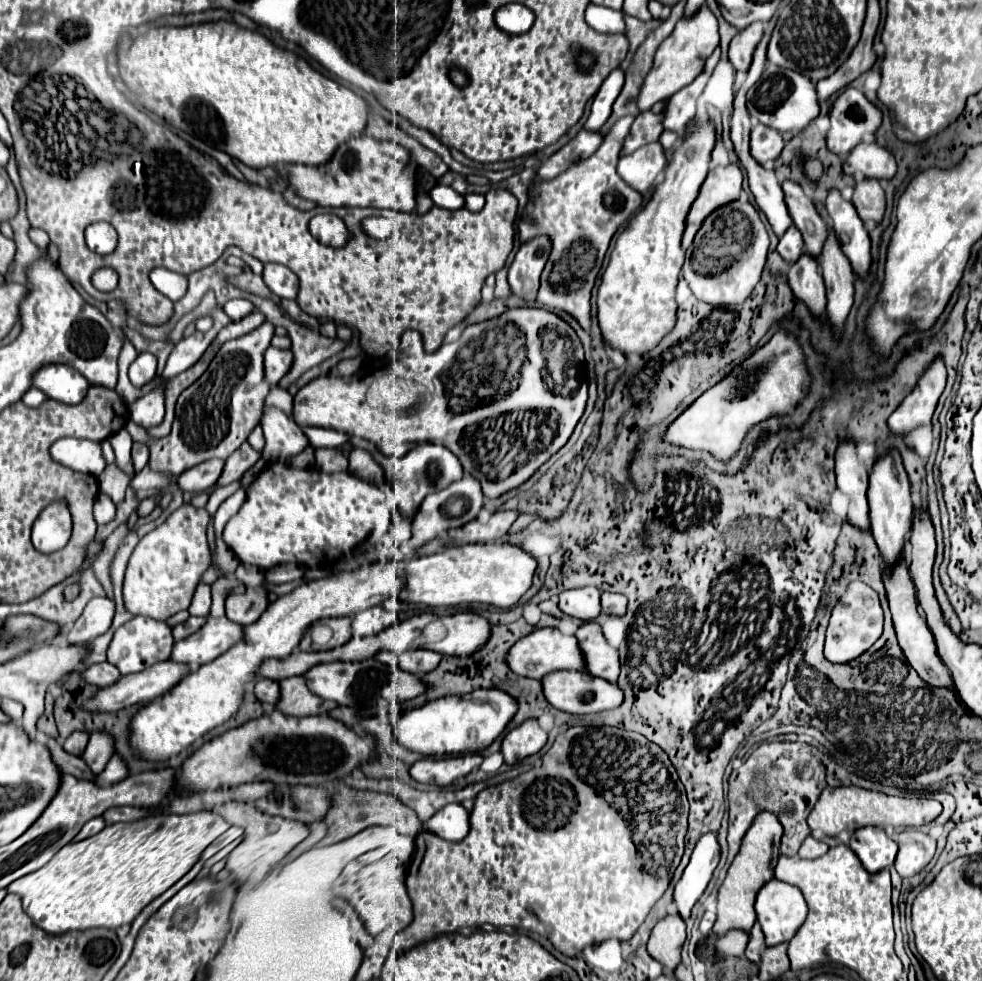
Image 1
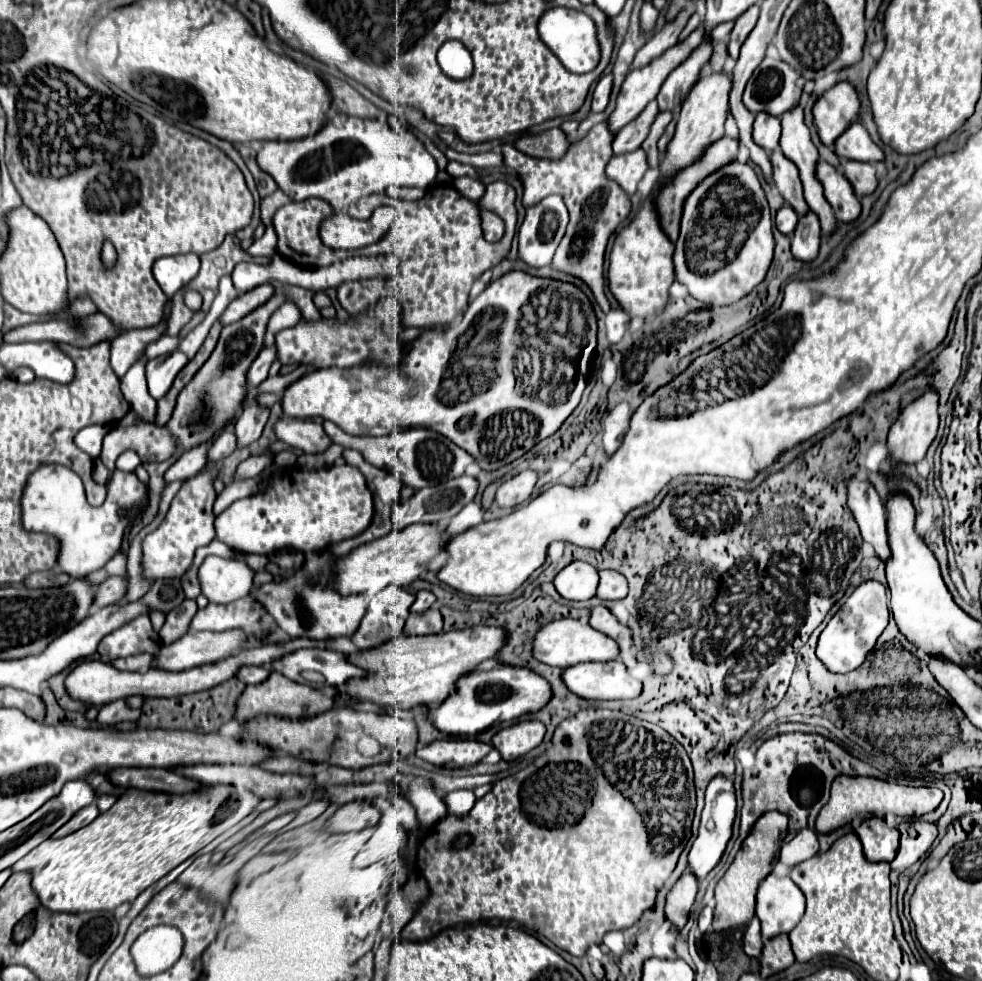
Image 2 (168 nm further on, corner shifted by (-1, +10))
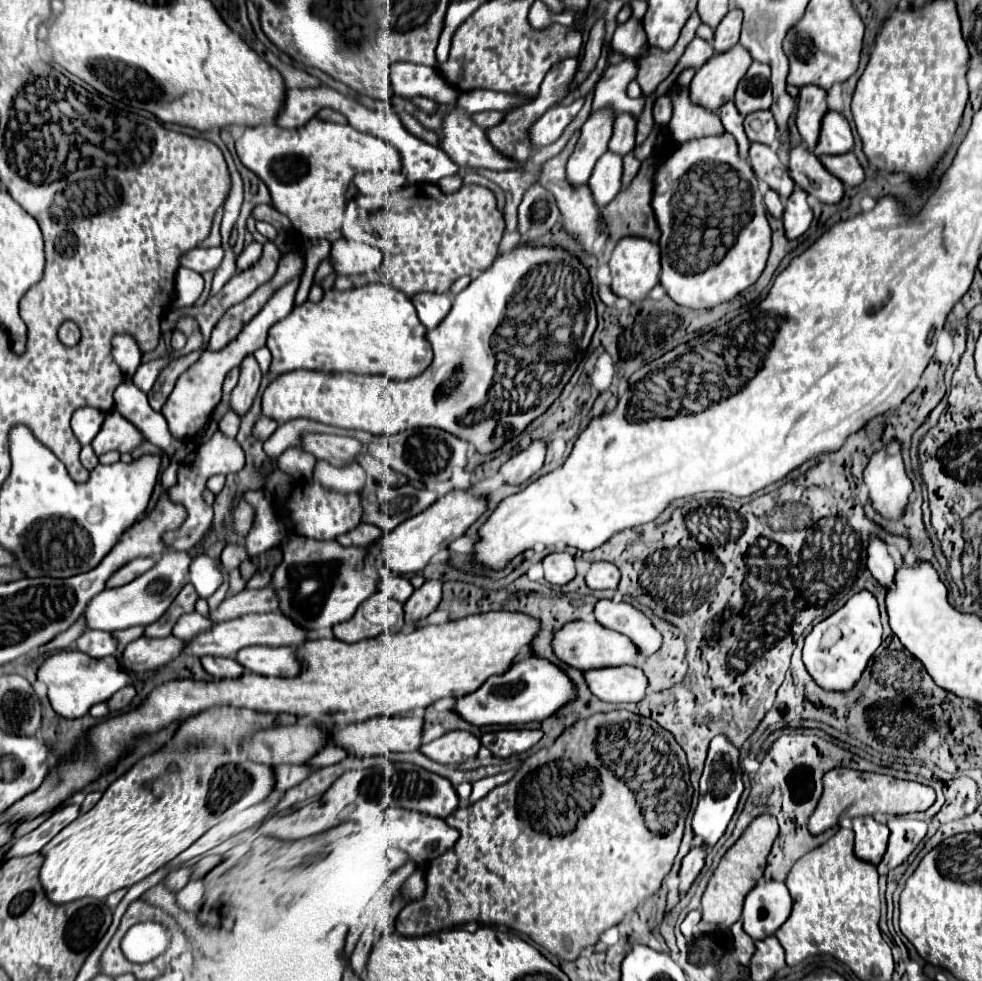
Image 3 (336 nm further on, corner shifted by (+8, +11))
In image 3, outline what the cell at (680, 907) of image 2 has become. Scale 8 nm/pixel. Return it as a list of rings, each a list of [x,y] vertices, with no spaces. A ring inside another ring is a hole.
[[[697,845],[697,847],[693,847],[693,849],[685,855],[683,865],[681,865],[681,871],[679,871],[679,879],[681,879],[679,891],[681,891],[681,895],[687,893],[687,889],[691,887],[691,883],[695,881],[695,877],[699,875],[699,871],[703,869],[703,865],[705,865],[705,855],[707,855],[707,847],[705,847],[705,845]]]

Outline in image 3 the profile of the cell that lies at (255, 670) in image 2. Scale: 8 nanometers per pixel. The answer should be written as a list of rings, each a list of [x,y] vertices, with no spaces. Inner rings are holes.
[[[201,657],[201,665],[203,669],[217,677],[217,679],[225,679],[225,677],[241,677],[245,673],[243,667],[239,667],[239,663],[235,659],[225,659],[225,657]]]

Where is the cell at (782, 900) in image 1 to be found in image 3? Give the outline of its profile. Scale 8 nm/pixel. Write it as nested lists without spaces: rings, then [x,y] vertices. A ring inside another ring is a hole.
[[[761,881],[745,897],[743,905],[743,929],[753,939],[765,939],[773,935],[789,917],[793,899],[785,883]]]

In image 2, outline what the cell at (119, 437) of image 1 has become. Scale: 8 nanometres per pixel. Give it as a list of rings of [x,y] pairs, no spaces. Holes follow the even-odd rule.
[[[132,450],[122,452],[116,460],[116,470],[122,470],[122,472],[134,472],[138,466],[140,466],[140,458]]]

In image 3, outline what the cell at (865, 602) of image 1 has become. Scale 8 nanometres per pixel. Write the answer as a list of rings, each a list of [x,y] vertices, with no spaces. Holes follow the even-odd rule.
[[[869,591],[853,595],[839,611],[813,627],[803,643],[803,663],[813,681],[825,691],[853,689],[869,659],[881,645],[881,619],[877,599]]]

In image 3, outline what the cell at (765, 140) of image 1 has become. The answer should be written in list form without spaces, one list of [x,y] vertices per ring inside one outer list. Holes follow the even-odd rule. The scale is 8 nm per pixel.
[[[755,111],[745,117],[745,133],[749,141],[765,143],[775,147],[777,145],[777,123],[771,111]]]

